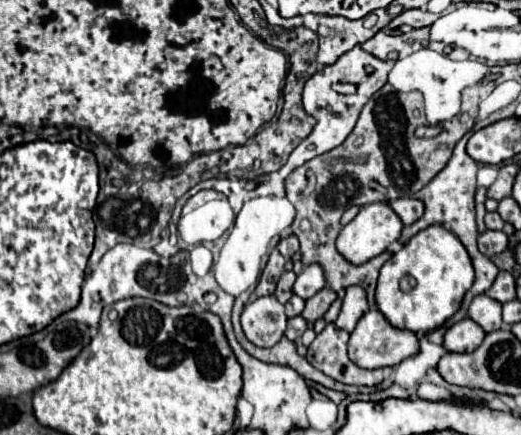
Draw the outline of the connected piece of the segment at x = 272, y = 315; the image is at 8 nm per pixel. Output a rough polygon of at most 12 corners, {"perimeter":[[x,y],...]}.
{"perimeter":[[274,298],[246,304],[242,328],[262,348],[286,330],[284,306]]}

